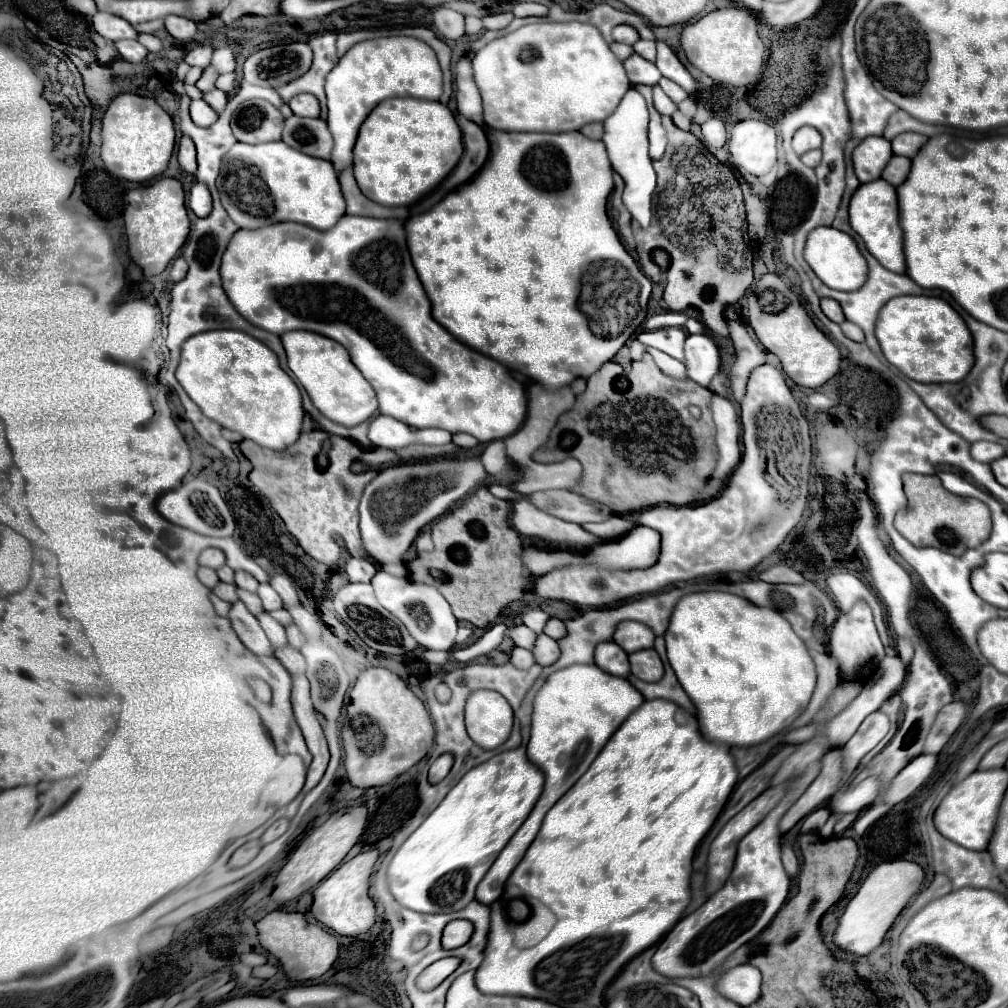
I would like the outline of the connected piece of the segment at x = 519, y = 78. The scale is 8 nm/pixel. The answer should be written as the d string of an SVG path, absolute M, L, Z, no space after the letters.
M537 23L523 27L523 43L517 35L505 35L479 51L479 69L475 69L477 77L483 79L481 93L487 95L483 105L487 107L485 123L493 129L501 131L547 131L547 133L561 133L561 131L579 131L583 125L593 121L605 121L627 89L631 87L623 63L613 55L607 41L601 37L599 29L589 23Z

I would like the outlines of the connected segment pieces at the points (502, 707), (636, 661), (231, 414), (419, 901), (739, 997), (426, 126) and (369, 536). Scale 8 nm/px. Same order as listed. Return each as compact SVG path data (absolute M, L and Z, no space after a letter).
M473 691L465 705L469 737L483 749L495 749L507 741L513 727L513 709L501 693Z
M643 649L631 653L629 663L631 663L631 673L641 681L653 683L663 677L663 663L655 649Z
M217 329L185 339L175 377L209 419L261 447L285 449L301 433L303 407L299 387L279 367L277 355L243 331Z
M525 747L497 753L489 761L469 769L393 855L387 867L387 885L395 901L419 913L453 913L467 907L475 899L475 887L483 879L483 873L487 873L491 861L499 855L499 849L507 845L511 833L519 829L519 823L527 819L527 813L531 813L531 805L539 799L541 789L543 773L539 773L539 767L531 765L525 755Z
M749 963L725 971L715 983L717 993L721 993L725 999L741 1007L747 1007L759 999L759 991L761 991L759 987L761 987L761 973L757 967Z
M413 97L385 99L361 125L353 149L353 173L371 201L387 207L413 205L449 175L461 153L461 129L447 105Z
M433 459L385 469L365 487L359 505L359 531L365 551L381 565L403 561L417 533L477 487L481 479L485 479L485 467L479 459Z

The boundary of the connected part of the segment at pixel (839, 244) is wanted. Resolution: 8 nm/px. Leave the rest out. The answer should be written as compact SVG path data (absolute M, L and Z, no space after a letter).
M817 227L807 235L803 259L809 263L813 273L827 287L833 287L833 289L839 289L839 291L859 289L859 285L863 285L863 281L867 279L867 263L865 263L863 255L859 253L855 241L847 233L837 231L833 227Z

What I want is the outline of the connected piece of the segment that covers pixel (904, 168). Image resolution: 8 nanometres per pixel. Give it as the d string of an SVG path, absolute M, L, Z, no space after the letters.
M893 155L891 161L887 163L887 167L883 169L881 177L883 177L887 183L891 183L893 187L899 187L899 185L905 181L909 169L911 169L911 159L907 159L907 157L899 157L899 155Z

